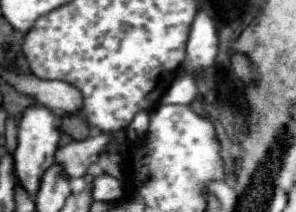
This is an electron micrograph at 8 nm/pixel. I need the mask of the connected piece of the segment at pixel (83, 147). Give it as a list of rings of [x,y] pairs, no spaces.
[[[104,132],[90,136],[86,140],[80,140],[80,142],[72,140],[70,144],[58,148],[56,162],[64,168],[68,178],[84,176],[88,166],[94,164],[102,152],[106,152],[110,142],[112,142],[112,136],[104,134]]]

